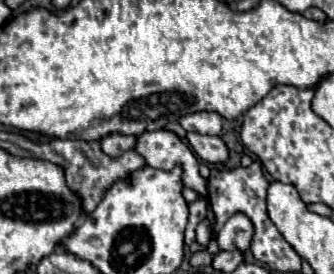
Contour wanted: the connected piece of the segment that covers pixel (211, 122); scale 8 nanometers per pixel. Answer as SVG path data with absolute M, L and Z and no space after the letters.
M199 111L199 113L191 113L191 115L181 117L179 123L185 131L195 131L195 133L201 133L201 135L219 135L223 117L219 113Z

